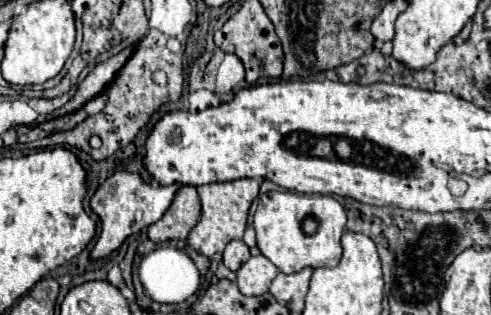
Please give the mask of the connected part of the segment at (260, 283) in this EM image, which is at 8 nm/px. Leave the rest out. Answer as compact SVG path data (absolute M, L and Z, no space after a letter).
M251 256L237 272L237 286L245 296L261 296L277 274L279 270L265 256Z

